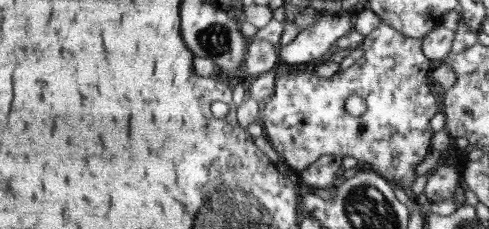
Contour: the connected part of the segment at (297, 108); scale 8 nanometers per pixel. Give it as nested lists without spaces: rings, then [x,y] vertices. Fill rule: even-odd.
[[[385,23],[369,32],[360,47],[363,57],[329,79],[318,77],[316,72],[290,72],[277,77],[273,97],[261,106],[259,122],[273,149],[295,175],[306,170],[321,155],[351,156],[361,161],[359,167],[364,171],[377,173],[387,182],[409,191],[416,181],[415,167],[433,150],[430,139],[434,131],[429,120],[441,111],[437,97],[429,88],[429,74],[434,65],[423,55],[421,40],[411,39]],[[351,95],[357,95],[365,102],[365,113],[361,117],[352,117],[345,111],[345,102]]]

